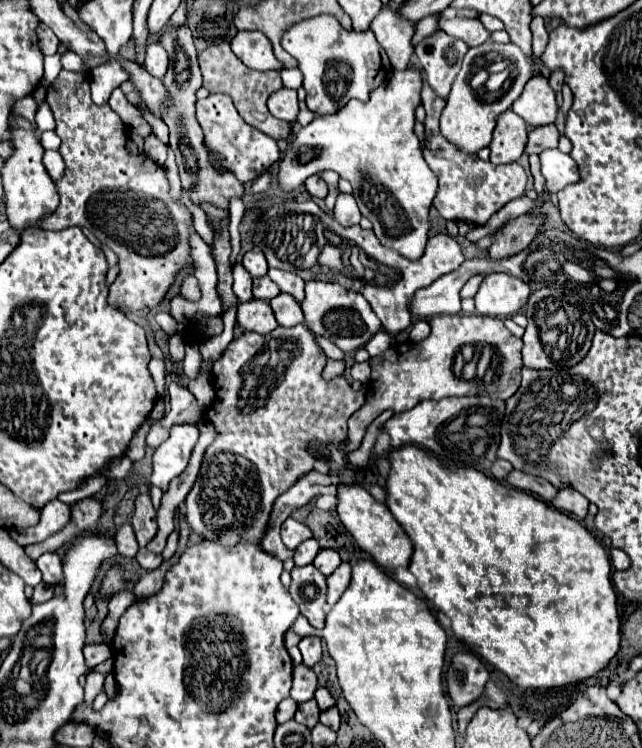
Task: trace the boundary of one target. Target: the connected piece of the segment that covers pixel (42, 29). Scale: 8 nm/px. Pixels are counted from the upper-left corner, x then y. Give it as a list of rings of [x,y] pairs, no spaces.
[[[40,23],[37,27],[37,36],[39,36],[39,46],[41,46],[43,54],[55,54],[57,52],[59,40],[50,28]]]

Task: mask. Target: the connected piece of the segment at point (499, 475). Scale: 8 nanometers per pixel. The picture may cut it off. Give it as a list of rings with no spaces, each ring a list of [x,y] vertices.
[[[497,458],[497,460],[493,462],[493,466],[491,466],[491,474],[493,474],[499,482],[503,482],[505,476],[507,476],[511,470],[513,470],[513,466],[511,466],[507,460],[499,460],[499,458]]]

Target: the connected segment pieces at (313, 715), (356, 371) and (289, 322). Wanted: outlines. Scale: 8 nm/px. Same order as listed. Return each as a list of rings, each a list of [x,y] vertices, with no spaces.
[[[307,700],[305,704],[299,704],[299,710],[295,712],[295,720],[299,724],[305,724],[311,730],[319,722],[319,714],[321,714],[321,710],[319,710],[317,702],[315,700]]]
[[[357,362],[357,364],[353,364],[351,376],[353,376],[353,380],[367,382],[371,378],[371,366],[369,366],[369,362]]]
[[[279,294],[275,298],[269,300],[273,312],[275,312],[275,318],[279,322],[279,326],[285,326],[285,328],[291,328],[291,326],[297,326],[303,322],[303,312],[301,312],[301,306],[299,302],[289,296],[289,294]]]

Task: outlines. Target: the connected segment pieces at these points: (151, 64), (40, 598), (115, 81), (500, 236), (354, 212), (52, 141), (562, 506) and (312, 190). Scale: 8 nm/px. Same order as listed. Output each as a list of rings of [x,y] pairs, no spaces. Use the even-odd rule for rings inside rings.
[[[157,42],[147,44],[147,48],[145,48],[145,70],[149,74],[153,74],[155,78],[163,78],[167,72],[167,64],[169,64],[169,56],[167,56],[165,48],[159,46]]]
[[[41,582],[41,584],[37,584],[37,586],[35,586],[35,590],[33,590],[33,596],[31,596],[31,604],[35,606],[35,604],[47,602],[47,600],[51,600],[51,598],[53,598],[53,586],[49,586],[49,584]]]
[[[115,62],[107,66],[97,66],[87,72],[89,84],[91,84],[91,98],[95,104],[107,104],[109,94],[113,88],[117,88],[127,76],[123,74],[123,68],[119,68]]]
[[[519,216],[505,224],[505,232],[499,228],[495,234],[495,242],[489,248],[489,258],[491,260],[501,260],[509,258],[513,254],[519,254],[525,250],[531,240],[535,238],[543,218],[533,218],[533,216]]]
[[[339,192],[337,196],[337,204],[333,208],[333,218],[337,218],[337,222],[341,222],[343,226],[351,226],[351,224],[359,224],[361,220],[361,212],[357,208],[357,202],[351,194]]]
[[[55,130],[43,132],[43,148],[45,150],[59,150],[59,144],[61,144],[61,138],[57,136]]]
[[[565,486],[565,488],[559,488],[559,492],[557,492],[557,496],[553,498],[551,506],[557,508],[557,510],[561,510],[561,512],[567,512],[567,514],[575,516],[577,520],[583,520],[585,514],[587,514],[589,502],[587,502],[587,498],[581,496],[577,490]]]
[[[309,176],[309,178],[305,180],[305,188],[307,188],[307,192],[309,192],[311,196],[315,196],[315,198],[325,198],[325,196],[327,196],[327,184],[325,184],[319,176]]]

